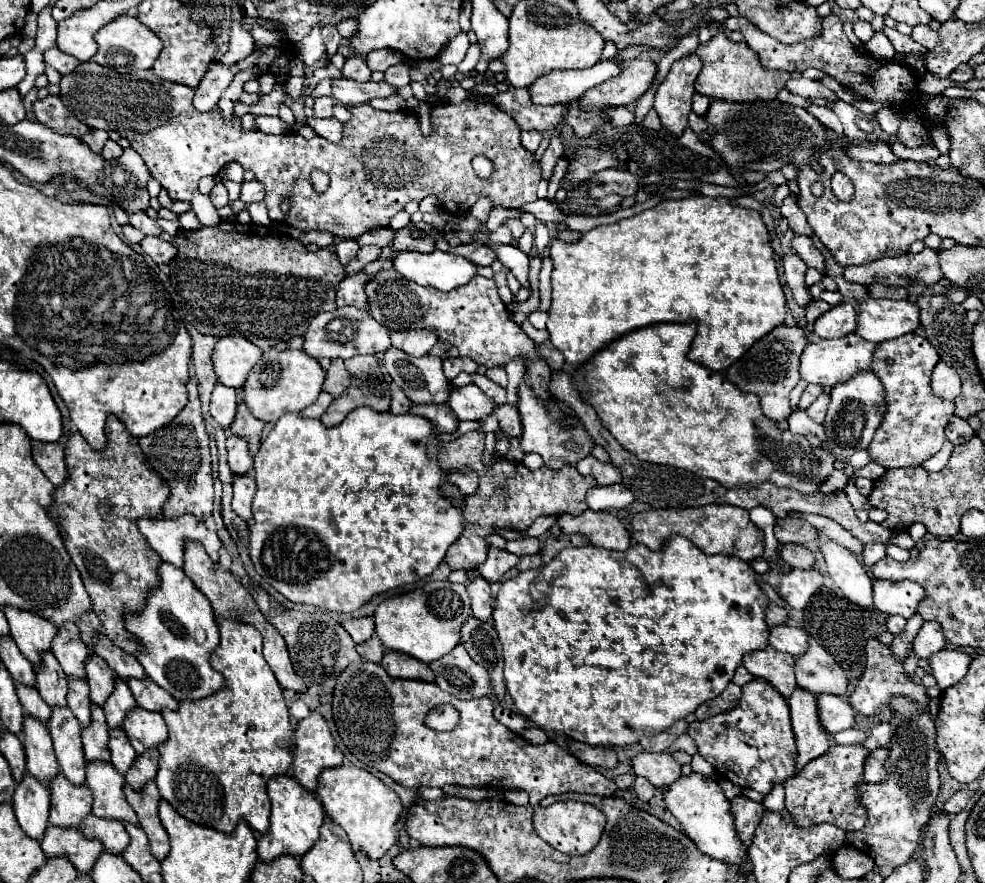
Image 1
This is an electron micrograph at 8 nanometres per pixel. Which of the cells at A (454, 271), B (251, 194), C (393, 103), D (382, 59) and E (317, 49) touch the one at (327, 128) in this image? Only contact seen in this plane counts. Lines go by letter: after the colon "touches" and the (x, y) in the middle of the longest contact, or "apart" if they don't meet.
A: apart
B: apart
C: apart
D: apart
E: apart

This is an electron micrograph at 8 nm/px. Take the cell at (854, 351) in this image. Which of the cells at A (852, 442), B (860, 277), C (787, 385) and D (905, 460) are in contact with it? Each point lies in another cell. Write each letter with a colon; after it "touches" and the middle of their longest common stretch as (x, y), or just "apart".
A: touches (851, 375)
B: apart
C: touches (798, 360)
D: touches (872, 356)

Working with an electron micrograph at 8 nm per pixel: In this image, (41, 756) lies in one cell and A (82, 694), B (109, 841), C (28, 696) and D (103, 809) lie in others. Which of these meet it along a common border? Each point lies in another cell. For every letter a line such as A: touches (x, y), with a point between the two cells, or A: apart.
A: apart
B: apart
C: touches (36, 718)
D: apart

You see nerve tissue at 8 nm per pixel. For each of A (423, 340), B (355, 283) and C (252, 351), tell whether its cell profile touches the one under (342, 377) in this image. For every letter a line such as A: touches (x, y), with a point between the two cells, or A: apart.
A: apart
B: apart
C: apart

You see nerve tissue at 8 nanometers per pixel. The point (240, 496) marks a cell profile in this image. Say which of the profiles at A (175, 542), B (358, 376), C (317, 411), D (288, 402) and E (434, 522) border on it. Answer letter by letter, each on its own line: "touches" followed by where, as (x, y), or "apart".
A: apart
B: apart
C: apart
D: apart
E: touches (253, 497)

